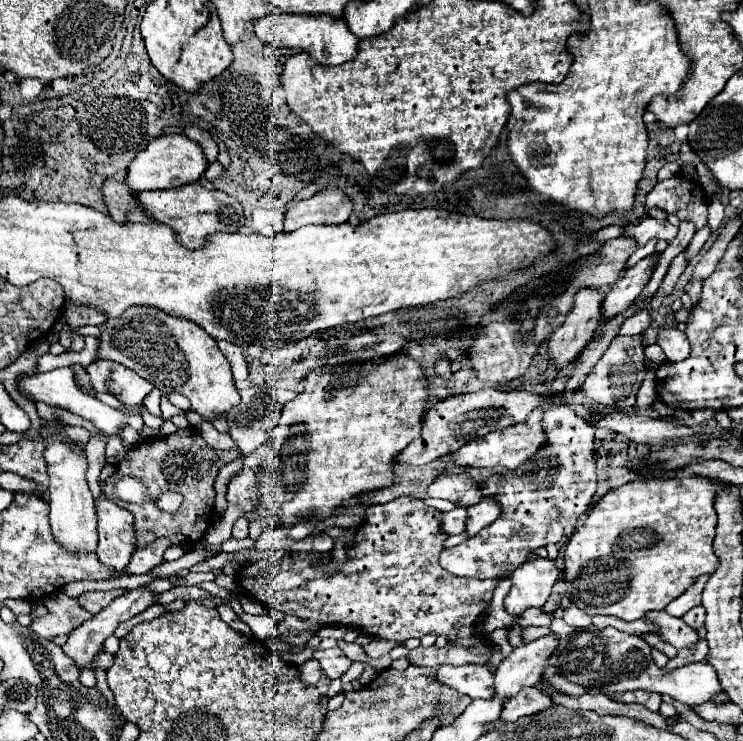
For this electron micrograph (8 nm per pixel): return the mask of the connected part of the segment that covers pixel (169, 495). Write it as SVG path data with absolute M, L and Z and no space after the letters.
M166 491L164 495L158 495L154 499L154 505L160 511L166 511L166 513L174 513L180 503L182 503L182 495L180 493L174 493L174 491Z

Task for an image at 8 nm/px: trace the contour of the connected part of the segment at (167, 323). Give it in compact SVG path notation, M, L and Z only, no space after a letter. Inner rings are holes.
M134 305L116 319L108 319L102 327L96 359L110 359L136 371L162 393L178 391L186 395L192 409L212 421L216 415L230 411L240 397L234 387L232 369L216 347L216 341L196 323L174 317L156 307Z

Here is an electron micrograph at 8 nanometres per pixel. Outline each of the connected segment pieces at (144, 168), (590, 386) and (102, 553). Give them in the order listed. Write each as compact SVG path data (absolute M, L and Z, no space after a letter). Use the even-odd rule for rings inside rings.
M160 135L140 151L128 167L126 183L130 191L148 191L148 189L174 189L198 181L208 167L204 151L198 143L186 135Z
M642 335L616 337L614 343L600 357L600 361L594 365L594 371L586 377L580 393L592 401L598 401L600 405L628 409L636 405L636 393L644 379L646 379L646 365L644 365Z
M104 493L94 501L96 505L96 519L98 519L98 537L100 537L100 543L98 543L98 559L104 563L104 565L110 565L110 567L116 567L120 571L120 567L126 567L128 561L130 561L130 555L134 553L136 549L136 531L134 531L134 517L128 509L116 505L114 501L110 501Z

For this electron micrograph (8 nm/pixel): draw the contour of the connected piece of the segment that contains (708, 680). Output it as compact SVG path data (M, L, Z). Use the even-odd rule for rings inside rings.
M560 617L552 619L550 631L560 637L560 645L556 649L556 655L548 659L544 681L550 683L554 689L568 693L572 697L578 697L584 693L608 695L608 693L644 689L644 691L654 691L660 695L670 695L672 699L678 699L680 703L686 703L692 707L692 705L710 701L712 697L722 693L720 681L716 679L716 671L710 663L692 663L672 673L664 673L650 659L650 645L642 637L622 633L614 627L596 629L594 625L576 633L574 627L566 625L564 619Z

